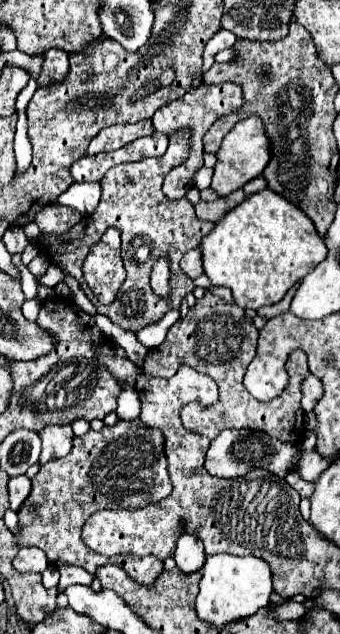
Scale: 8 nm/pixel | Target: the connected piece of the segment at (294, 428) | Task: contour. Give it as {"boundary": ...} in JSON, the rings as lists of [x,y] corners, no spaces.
{"boundary":[[[205,292],[201,300],[187,312],[185,318],[177,320],[161,346],[153,348],[145,356],[143,374],[147,376],[163,376],[169,378],[177,372],[179,364],[187,364],[191,368],[201,368],[203,374],[211,376],[219,384],[219,402],[205,408],[201,404],[189,404],[181,412],[181,422],[187,430],[197,432],[207,438],[215,438],[225,428],[251,428],[267,432],[269,436],[279,438],[285,444],[299,444],[305,438],[303,410],[301,410],[301,380],[309,376],[307,356],[301,350],[295,350],[287,360],[289,386],[285,392],[269,402],[255,400],[247,388],[243,386],[243,374],[247,370],[247,360],[255,358],[259,330],[253,320],[245,314],[237,304],[227,304],[221,298]]]}

